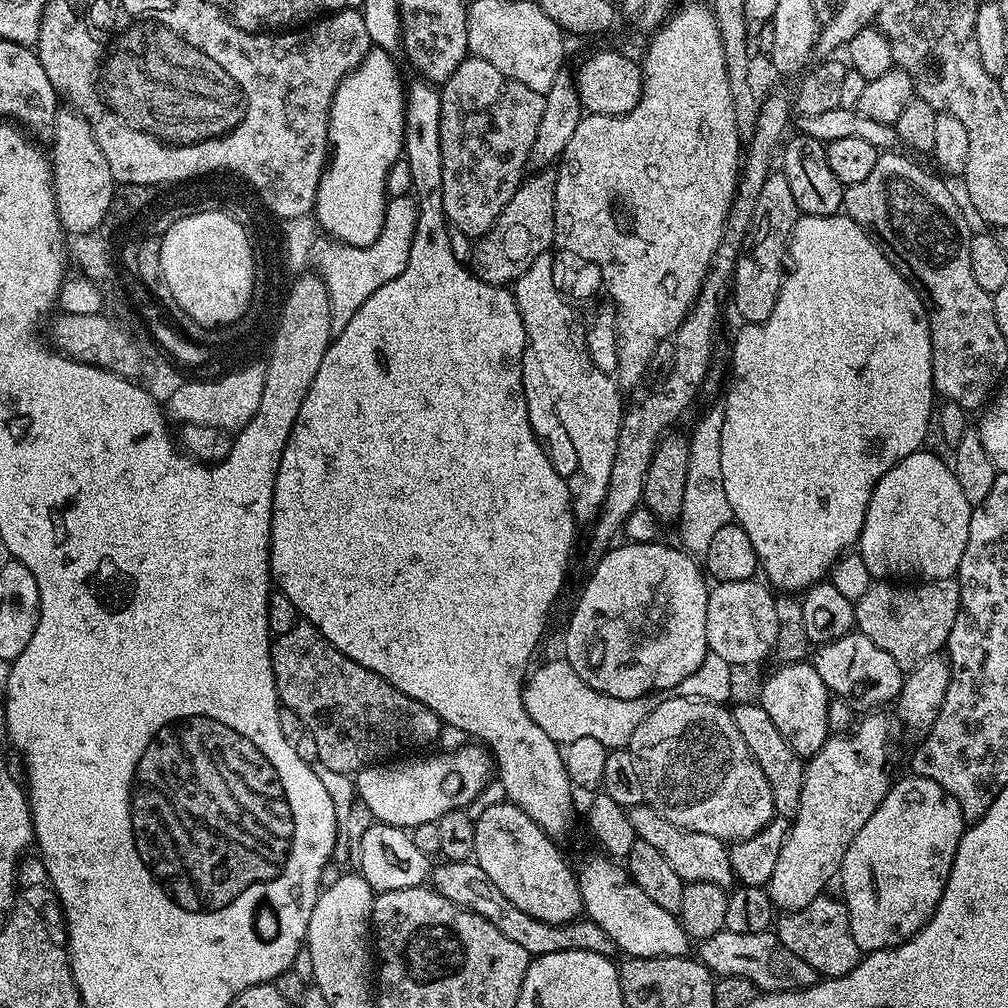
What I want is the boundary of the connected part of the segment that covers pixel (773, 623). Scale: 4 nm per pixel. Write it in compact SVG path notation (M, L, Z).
M759 579L742 582L716 582L708 589L706 602L706 642L708 651L726 658L733 666L756 664L771 657L778 642L776 596L767 583Z

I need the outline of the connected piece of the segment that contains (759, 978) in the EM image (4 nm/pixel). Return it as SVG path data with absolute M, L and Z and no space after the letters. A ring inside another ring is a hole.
M722 931L710 938L699 941L698 959L717 977L737 976L750 978L761 993L793 992L799 988L808 988L815 984L818 973L810 962L802 962L794 950L786 950L776 936L775 931L759 932L758 934L734 934Z

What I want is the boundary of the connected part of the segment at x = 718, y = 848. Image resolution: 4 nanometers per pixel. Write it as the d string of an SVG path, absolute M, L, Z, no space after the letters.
M647 802L628 809L630 826L634 826L637 840L647 842L670 862L670 866L685 882L714 882L714 886L722 886L726 890L734 884L732 867L730 866L729 845L725 841L714 838L714 834L698 834L694 830L686 830L674 826L670 818L662 818L658 810L651 808Z

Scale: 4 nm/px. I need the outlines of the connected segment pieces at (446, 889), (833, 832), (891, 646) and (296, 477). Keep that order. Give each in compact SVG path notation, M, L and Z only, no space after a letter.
M450 860L440 862L431 869L431 887L435 888L442 898L450 898L454 906L462 906L482 918L486 918L506 938L511 938L517 946L522 946L522 950L528 952L529 957L545 956L546 954L558 954L559 952L593 952L611 957L614 952L613 942L602 927L596 925L594 921L587 918L577 918L569 924L551 924L550 922L538 922L538 918L530 918L526 910L518 910L494 882L490 882L490 877L486 875L486 870L478 866L472 860Z
M872 710L861 715L855 727L843 734L829 735L828 741L807 757L798 810L791 817L788 837L782 842L774 874L766 885L773 909L781 913L797 912L810 906L814 898L825 895L824 887L840 875L850 842L866 826L882 798L886 798L894 720L884 714Z
M929 580L916 582L912 588L903 588L900 582L874 582L855 600L856 628L874 646L882 646L894 662L902 669L918 666L926 658L937 655L947 645L950 630L954 630L954 618L958 618L960 605L960 582L950 580Z
M427 82L419 83L407 85L404 101L406 139L402 156L410 166L411 191L414 193L416 202L416 229L414 230L414 238L410 242L410 258L406 262L406 270L402 274L398 274L398 278L386 282L386 286L374 290L374 294L370 294L370 298L366 298L366 302L362 302L358 314L354 314L354 318L350 318L350 322L346 322L346 326L341 332L335 333L334 339L329 343L326 354L322 358L322 366L318 366L318 374L314 374L314 382L310 382L310 390L298 410L298 418L294 422L294 426L288 429L288 441L280 455L280 465L276 471L276 481L272 491L272 554L270 563L275 587L282 594L286 594L286 598L290 598L290 602L294 602L297 613L307 623L313 624L339 652L346 654L346 658L366 666L366 670L374 670L374 674L386 678L386 682L390 682L390 686L394 686L398 690L402 690L402 694L410 694L410 698L430 706L430 710L434 710L434 714L438 714L438 718L447 727L449 724L450 727L457 728L458 731L465 732L468 736L473 736L471 738L473 741L487 746L495 753L500 748L500 700L516 700L516 691L524 690L524 681L529 675L530 665L533 663L533 661L531 662L532 655L535 654L536 647L539 646L540 639L544 636L544 623L548 620L548 616L544 612L550 611L555 606L556 600L552 596L558 595L564 588L564 575L568 572L568 559L572 556L572 543L576 540L578 521L572 514L572 495L568 489L567 479L563 475L560 477L559 470L552 465L551 458L544 453L543 446L536 441L536 432L532 429L531 422L528 421L528 396L524 393L523 368L524 350L526 354L528 335L522 326L522 314L518 314L515 295L507 287L482 282L465 265L464 268L460 265L460 260L454 253L448 252L452 248L452 240L448 237L450 225L447 220L439 220L436 217L436 205L440 203L440 93Z

